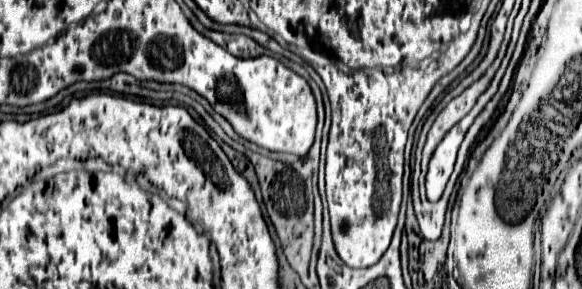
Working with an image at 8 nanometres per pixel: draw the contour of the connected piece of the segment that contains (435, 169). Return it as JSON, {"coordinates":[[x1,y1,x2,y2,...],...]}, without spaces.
{"coordinates":[[489,88,479,100,477,104,473,106,473,110,459,122,455,124,447,134,445,138,439,142,439,146,435,148,433,156,431,156,431,162,429,162,429,172,427,172,427,198,429,202,435,202,441,198,443,190,445,190,445,184,453,172,453,164,455,164,455,156,457,156,457,148,459,144,463,142,463,136,465,132,469,130,469,126,473,124,473,120,477,118,477,114,483,110,483,106,489,102,489,98,495,94,497,90]]}

